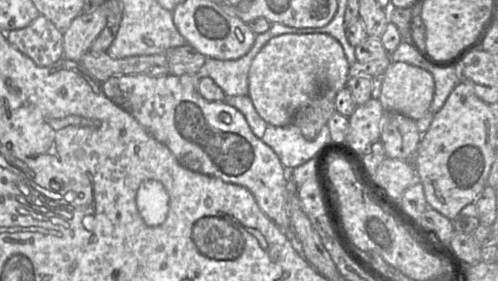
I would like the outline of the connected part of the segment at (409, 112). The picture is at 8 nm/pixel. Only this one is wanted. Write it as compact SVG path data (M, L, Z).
M392 61L381 75L377 99L385 112L396 112L418 120L429 112L434 88L433 76L427 70Z

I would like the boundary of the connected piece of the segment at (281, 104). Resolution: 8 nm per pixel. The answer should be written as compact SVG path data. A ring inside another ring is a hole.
M324 33L283 34L270 39L254 57L248 72L248 97L259 116L268 124L286 127L291 124L296 112L322 90L340 91L349 79L349 67L342 45Z

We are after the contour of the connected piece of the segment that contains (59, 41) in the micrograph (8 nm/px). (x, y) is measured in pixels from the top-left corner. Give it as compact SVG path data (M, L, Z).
M43 15L25 28L5 32L5 36L38 66L50 66L63 58L63 31Z

